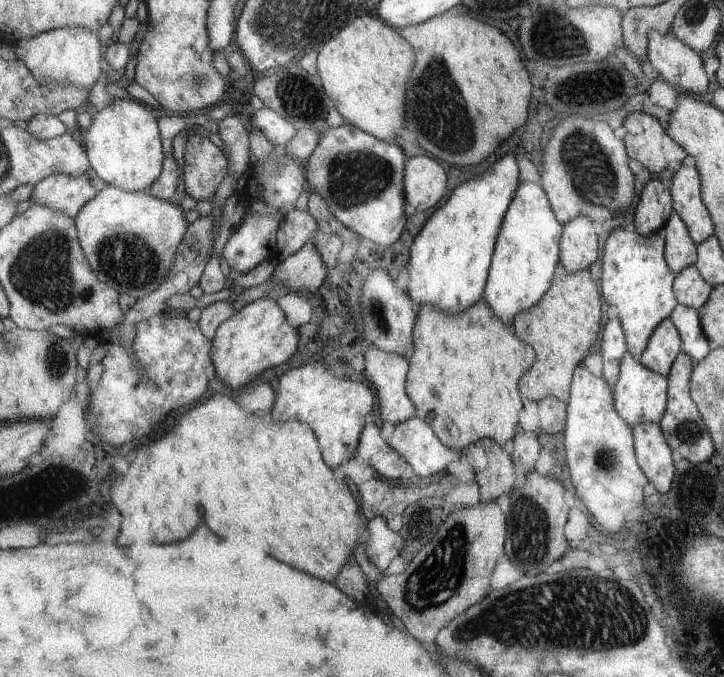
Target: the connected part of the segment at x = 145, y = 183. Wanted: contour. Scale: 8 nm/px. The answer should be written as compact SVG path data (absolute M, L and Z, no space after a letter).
M133 98L131 100L113 99L110 106L97 111L85 131L79 131L77 134L85 137L83 142L94 174L105 181L107 185L127 192L145 192L163 170L163 150L161 150L157 122L151 116L151 112L145 108L145 104Z

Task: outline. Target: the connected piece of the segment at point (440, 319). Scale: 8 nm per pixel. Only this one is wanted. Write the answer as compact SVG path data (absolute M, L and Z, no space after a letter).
M482 296L477 300L475 305L464 310L463 313L456 315L443 314L429 305L419 305L416 307L416 310L415 322L412 326L414 350L411 353L411 356L408 356L407 358L408 372L407 377L404 380L405 394L414 406L414 416L424 419L425 422L432 427L432 431L436 434L436 437L440 439L440 442L458 453L460 451L463 452L467 446L484 438L491 439L500 447L503 447L503 444L505 444L507 440L513 440L515 437L515 428L517 428L517 422L519 422L517 414L519 414L519 410L521 410L521 398L519 398L520 392L517 392L517 380L523 378L523 374L529 370L533 361L536 360L535 351L527 343L518 339L515 334L513 334L513 330L510 331L508 327L493 314L490 306L484 301Z

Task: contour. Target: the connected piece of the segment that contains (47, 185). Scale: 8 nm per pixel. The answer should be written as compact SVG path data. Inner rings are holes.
M57 173L33 185L29 198L36 205L43 205L54 211L64 211L73 219L95 193L87 174L74 177Z

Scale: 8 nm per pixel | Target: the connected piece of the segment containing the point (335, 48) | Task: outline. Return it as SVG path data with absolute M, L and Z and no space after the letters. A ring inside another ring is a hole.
M377 15L353 18L317 54L317 76L344 122L381 141L393 142L403 128L404 98L414 54L411 45Z

